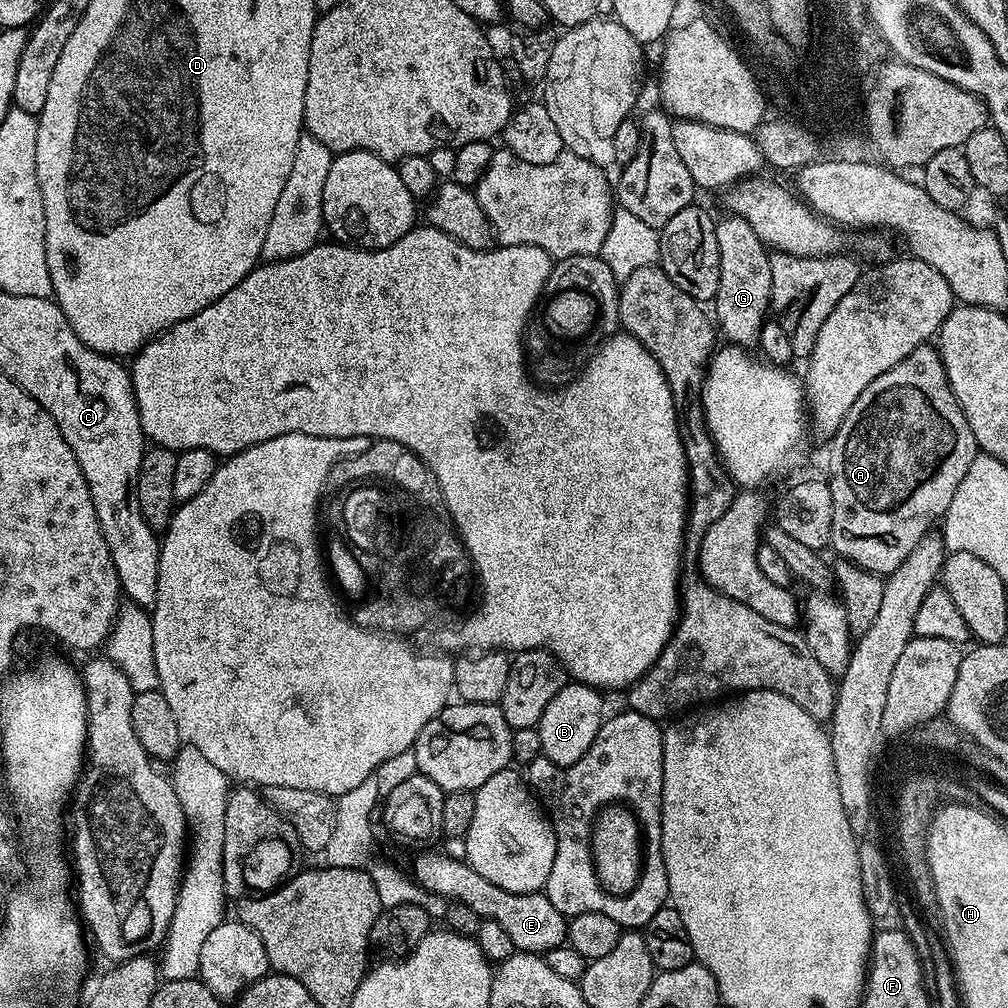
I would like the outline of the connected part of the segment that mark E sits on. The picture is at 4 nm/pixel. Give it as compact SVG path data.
M432 850L421 851L424 853L414 862L412 876L416 883L436 896L468 906L481 919L497 922L509 935L517 951L547 954L549 950L559 948L567 941L567 917L555 910L553 903L543 892L518 895L512 891L504 891L483 878L482 874L478 874L467 861L428 851Z

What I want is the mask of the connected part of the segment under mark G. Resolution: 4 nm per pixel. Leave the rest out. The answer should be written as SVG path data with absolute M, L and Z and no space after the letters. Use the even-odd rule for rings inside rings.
M724 214L716 220L718 254L720 255L720 281L714 301L715 319L719 331L729 345L756 346L760 343L760 331L769 319L772 302L772 279L770 278L770 252L760 241L750 222L741 216ZM720 319L720 324L719 320Z

